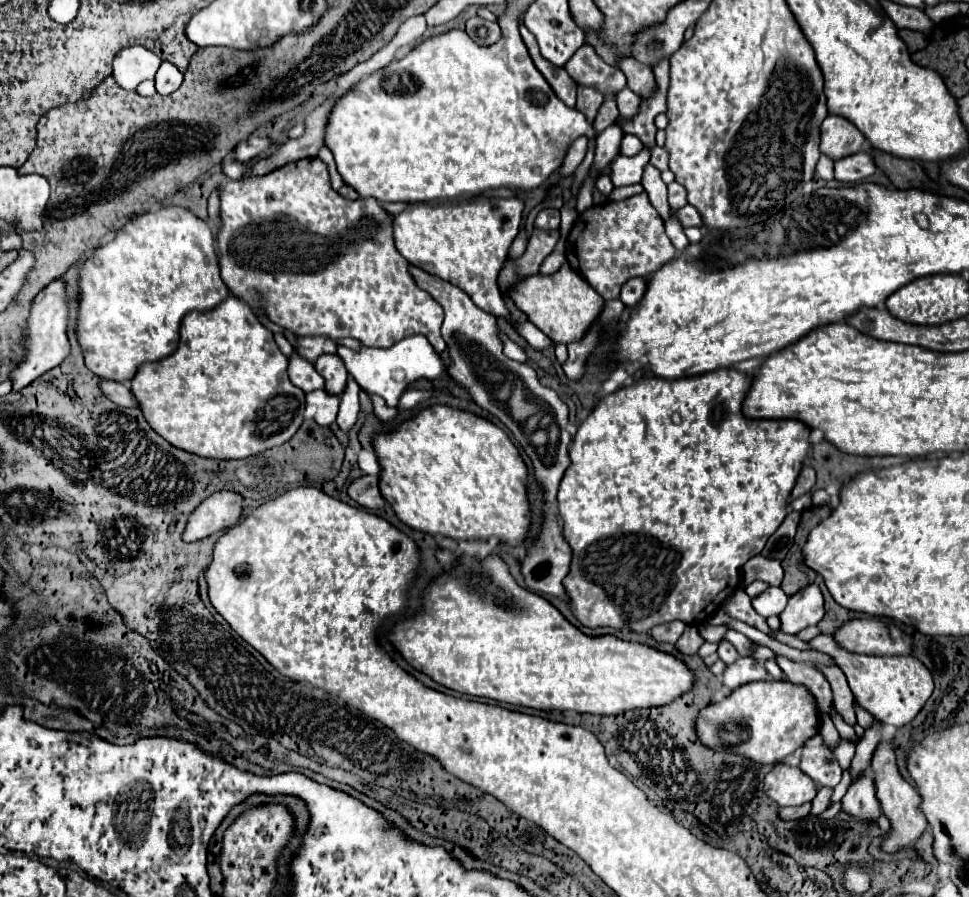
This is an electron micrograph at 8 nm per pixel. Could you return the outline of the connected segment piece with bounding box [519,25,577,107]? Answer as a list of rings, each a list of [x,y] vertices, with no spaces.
[[[521,25],[519,31],[521,31],[521,37],[523,37],[523,41],[525,41],[527,49],[529,49],[529,55],[531,55],[531,59],[533,59],[535,67],[539,67],[539,71],[543,71],[545,79],[549,81],[549,85],[553,87],[553,91],[557,93],[557,97],[559,97],[563,103],[575,107],[575,91],[577,91],[577,83],[567,75],[567,71],[565,71],[563,67],[557,67],[557,65],[549,63],[549,61],[541,55],[535,37],[527,31],[525,25]]]

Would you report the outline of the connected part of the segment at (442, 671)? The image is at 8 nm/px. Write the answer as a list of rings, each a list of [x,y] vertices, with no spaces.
[[[489,555],[477,563],[459,557],[457,569],[443,573],[425,591],[423,611],[393,627],[391,641],[415,669],[427,673],[439,685],[475,697],[543,711],[573,709],[579,713],[619,715],[633,709],[667,705],[685,695],[695,683],[695,673],[671,653],[645,643],[623,641],[615,635],[591,637],[581,633],[547,599],[519,587],[497,555]]]

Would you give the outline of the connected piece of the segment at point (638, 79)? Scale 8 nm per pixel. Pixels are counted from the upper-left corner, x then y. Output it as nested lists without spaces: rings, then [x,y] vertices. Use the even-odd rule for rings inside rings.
[[[631,57],[619,59],[619,69],[627,75],[627,87],[637,93],[639,97],[653,97],[655,93],[655,77],[653,77],[653,69],[649,65],[643,65]]]

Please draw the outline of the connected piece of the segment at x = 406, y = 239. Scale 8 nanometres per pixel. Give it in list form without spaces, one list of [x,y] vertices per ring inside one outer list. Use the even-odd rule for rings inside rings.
[[[481,197],[473,203],[437,207],[411,205],[405,213],[395,217],[395,245],[411,265],[457,285],[473,299],[473,303],[495,317],[509,319],[509,311],[497,287],[497,277],[507,259],[509,247],[519,233],[521,211],[523,203],[517,197]]]

